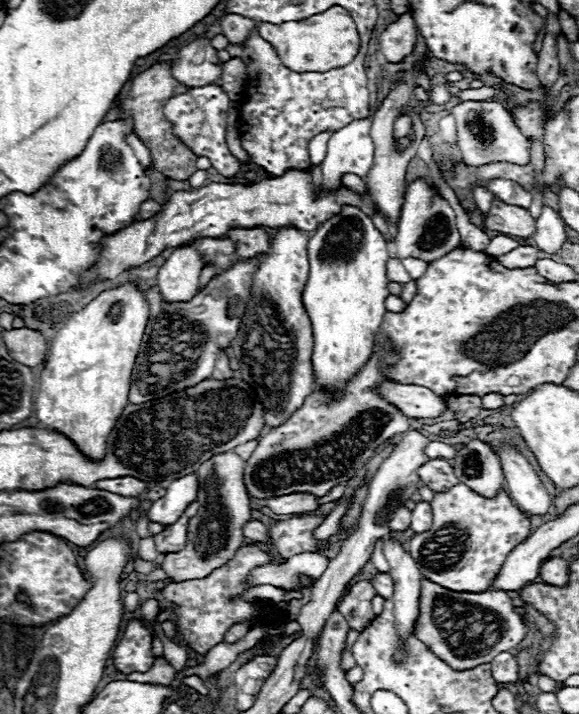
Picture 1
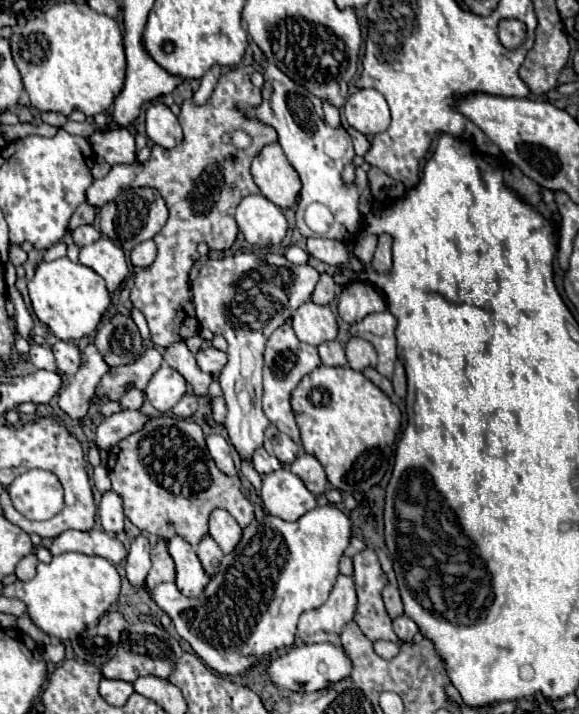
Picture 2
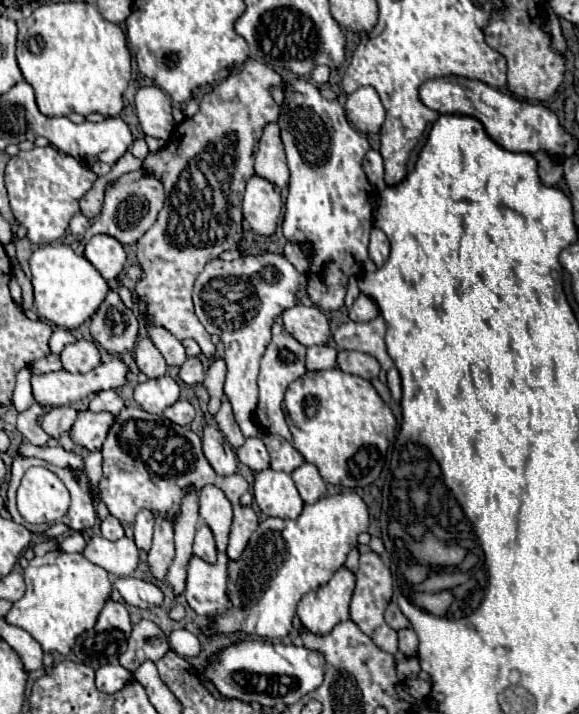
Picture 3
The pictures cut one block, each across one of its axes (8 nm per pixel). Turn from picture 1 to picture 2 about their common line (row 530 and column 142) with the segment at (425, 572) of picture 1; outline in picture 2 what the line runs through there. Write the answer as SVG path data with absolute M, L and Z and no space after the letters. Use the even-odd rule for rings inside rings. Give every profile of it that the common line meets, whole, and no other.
M172 412L148 418L138 432L112 446L108 452L108 476L112 480L112 490L122 498L126 518L140 530L146 530L158 538L170 540L180 536L192 548L196 548L198 542L208 534L208 516L214 508L228 510L242 528L254 520L254 508L252 502L242 494L240 478L220 472L206 450L202 428L194 420L180 420L172 416Z

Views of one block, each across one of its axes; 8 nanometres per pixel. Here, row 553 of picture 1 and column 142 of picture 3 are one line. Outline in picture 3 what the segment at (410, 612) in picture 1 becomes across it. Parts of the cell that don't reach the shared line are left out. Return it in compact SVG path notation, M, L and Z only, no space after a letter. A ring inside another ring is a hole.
M164 374L160 378L150 378L144 384L138 384L134 390L134 398L142 410L152 414L162 414L168 406L172 406L180 396L178 382Z

